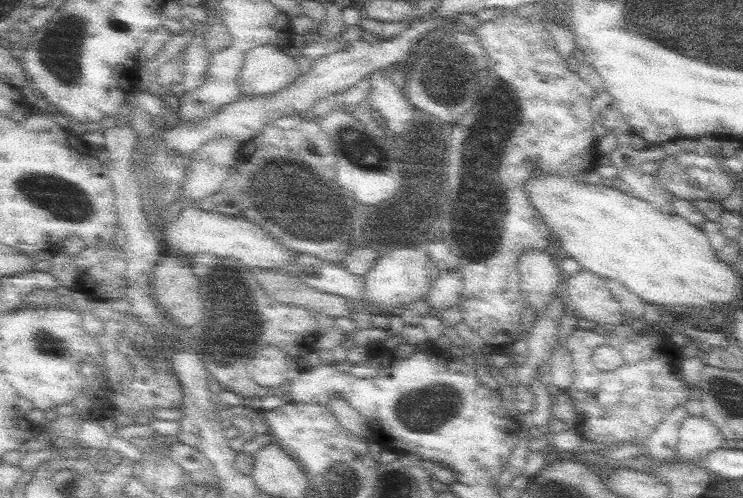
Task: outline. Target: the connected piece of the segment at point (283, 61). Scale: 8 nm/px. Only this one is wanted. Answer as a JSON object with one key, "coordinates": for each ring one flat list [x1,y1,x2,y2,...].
{"coordinates":[[277,45,256,46,250,49,244,57,244,68,240,74,238,88,242,92,241,97,268,96,289,88,292,81,301,75,298,62,289,56,286,48]]}

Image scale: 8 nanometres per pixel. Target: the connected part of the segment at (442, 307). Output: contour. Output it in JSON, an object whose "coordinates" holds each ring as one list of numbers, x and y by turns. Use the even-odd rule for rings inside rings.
{"coordinates":[[460,269,440,271,439,277,432,283,426,300,431,306,431,314,442,318,443,312,457,306,462,297,463,276]]}

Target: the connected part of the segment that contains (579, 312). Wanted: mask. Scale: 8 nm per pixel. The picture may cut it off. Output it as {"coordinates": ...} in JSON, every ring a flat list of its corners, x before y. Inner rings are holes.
{"coordinates":[[581,268,576,275,565,277,562,292,569,310,578,318,598,322,599,329,617,330,624,323,619,300,607,285,607,279]]}

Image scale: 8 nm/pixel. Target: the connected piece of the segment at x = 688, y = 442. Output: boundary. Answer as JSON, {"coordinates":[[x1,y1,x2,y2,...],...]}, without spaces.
{"coordinates":[[686,414,680,425,677,442,679,460,695,462,697,458,704,458,723,446,724,435,713,422,706,420,703,415]]}

